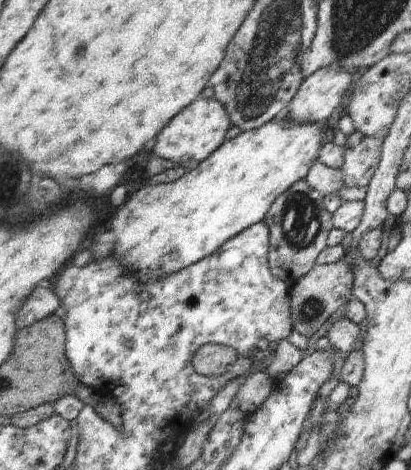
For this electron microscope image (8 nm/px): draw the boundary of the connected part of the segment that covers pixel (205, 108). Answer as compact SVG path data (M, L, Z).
M214 97L199 98L176 114L175 118L172 118L171 122L168 122L167 126L157 134L157 138L154 138L152 155L192 168L195 164L203 162L224 143L225 134L231 126L229 114L218 100Z

